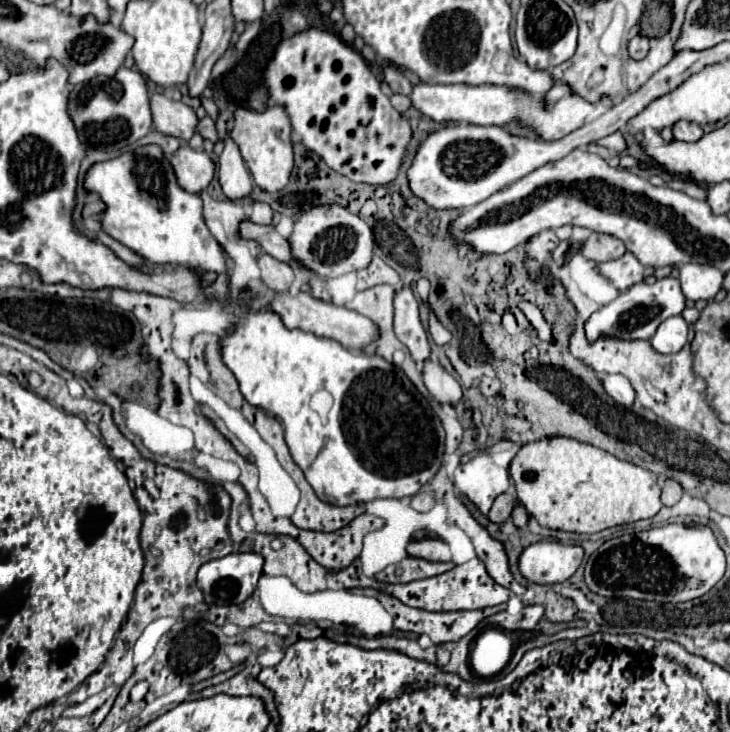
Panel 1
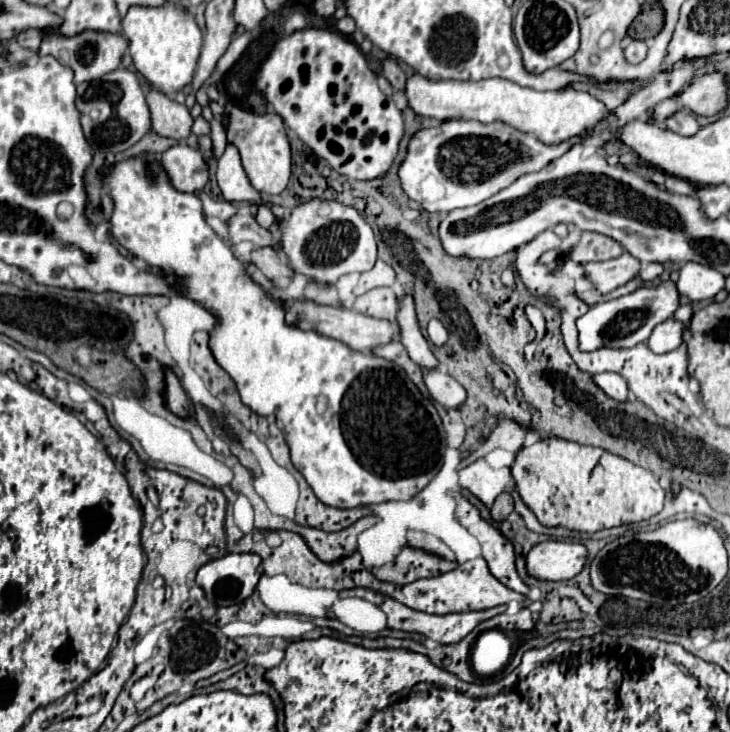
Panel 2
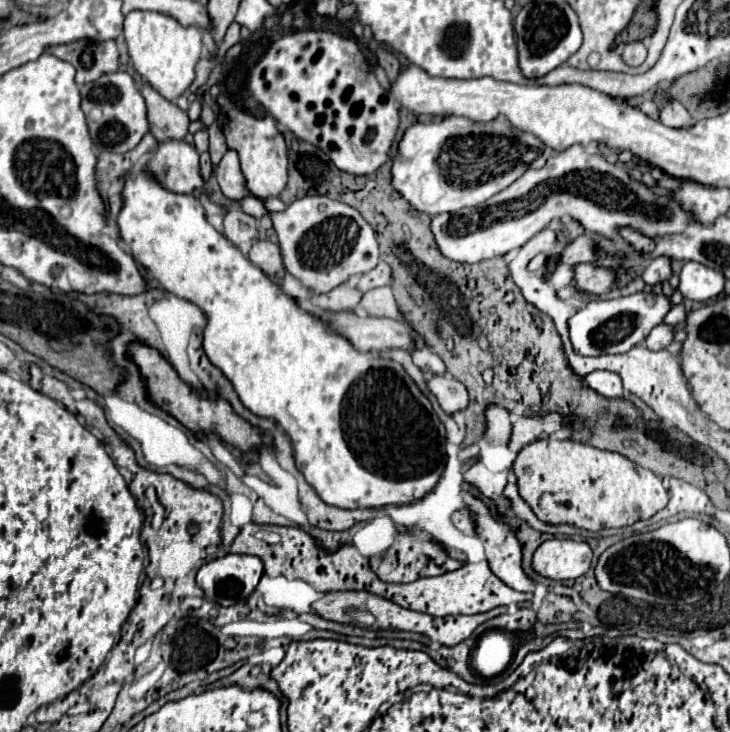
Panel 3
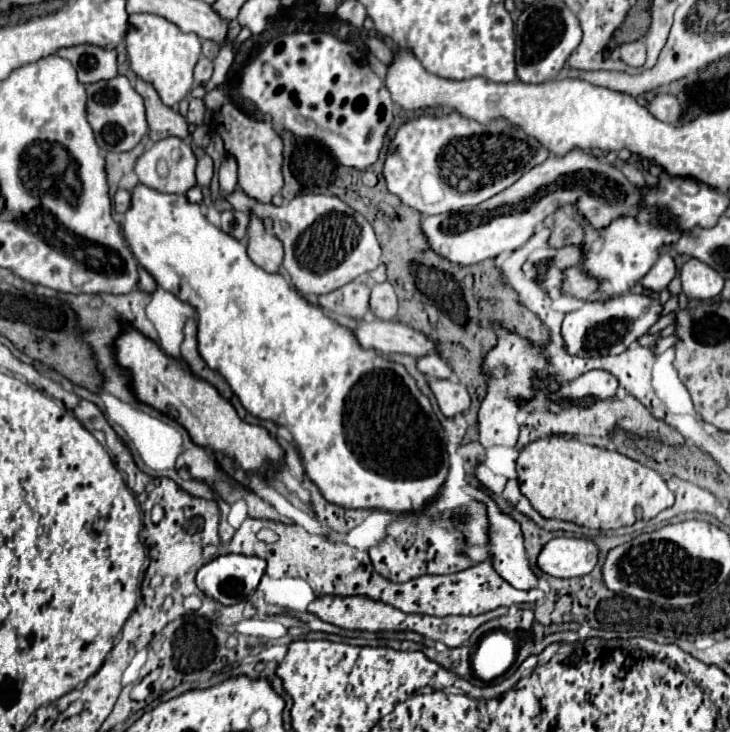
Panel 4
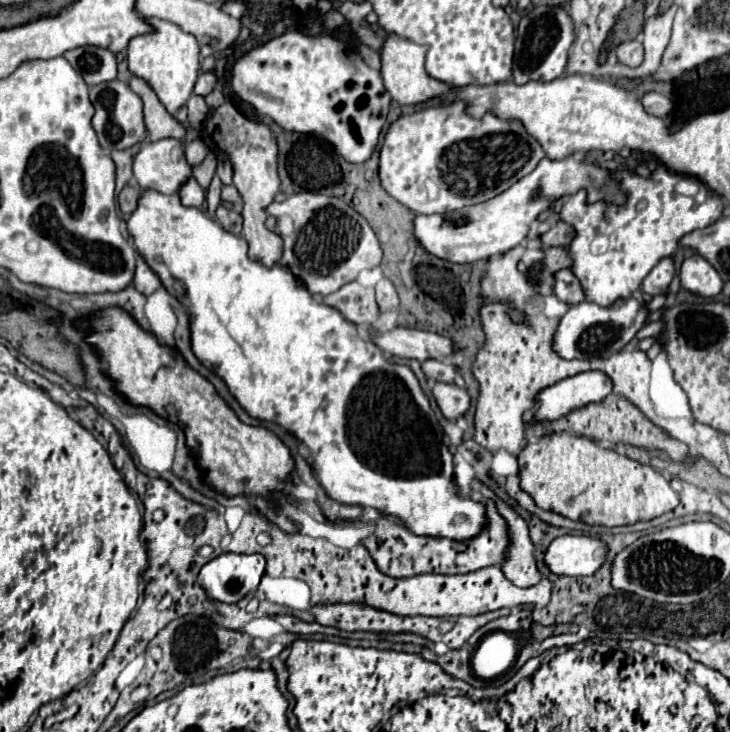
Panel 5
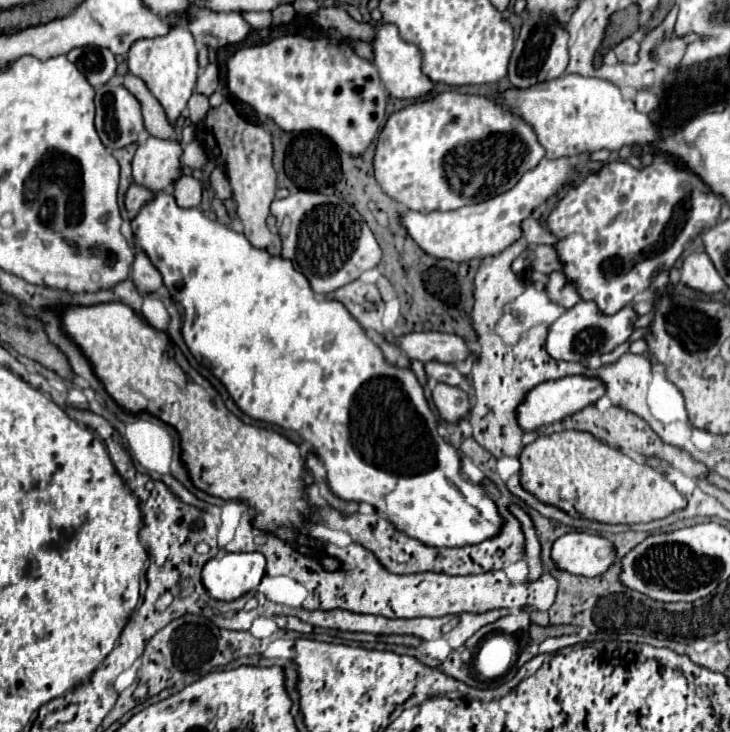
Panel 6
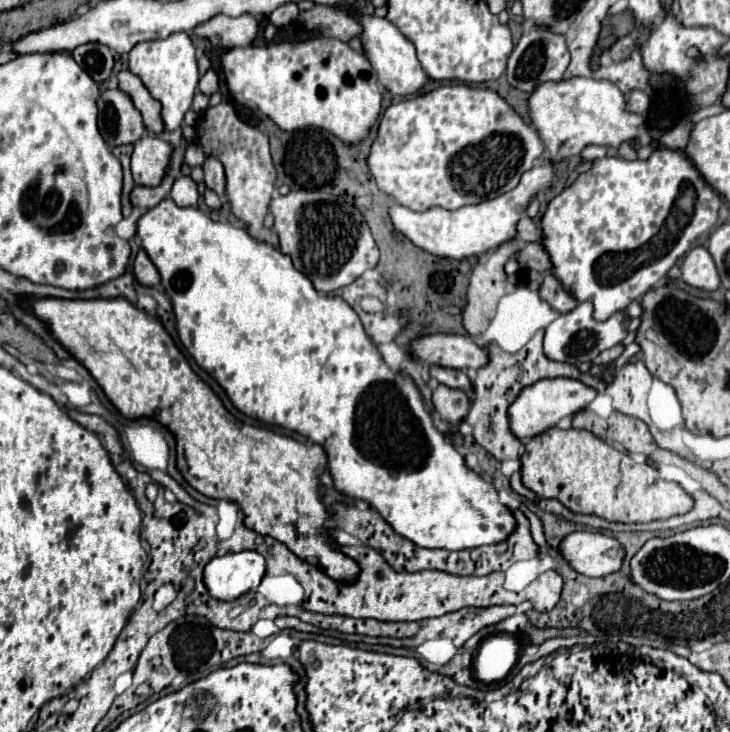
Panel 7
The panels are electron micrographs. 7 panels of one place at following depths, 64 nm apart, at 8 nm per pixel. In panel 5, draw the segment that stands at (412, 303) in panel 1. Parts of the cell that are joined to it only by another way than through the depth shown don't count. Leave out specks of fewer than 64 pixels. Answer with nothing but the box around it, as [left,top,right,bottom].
[422,360,458,384]

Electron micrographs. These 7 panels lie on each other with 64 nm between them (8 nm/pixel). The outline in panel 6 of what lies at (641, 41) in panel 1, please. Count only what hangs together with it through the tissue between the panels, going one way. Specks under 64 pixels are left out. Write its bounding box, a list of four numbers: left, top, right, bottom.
[614,38,638,62]

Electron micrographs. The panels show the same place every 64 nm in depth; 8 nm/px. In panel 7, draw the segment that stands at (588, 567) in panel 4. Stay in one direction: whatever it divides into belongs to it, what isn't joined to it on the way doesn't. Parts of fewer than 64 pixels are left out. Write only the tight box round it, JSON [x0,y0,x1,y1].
[562,532,624,576]

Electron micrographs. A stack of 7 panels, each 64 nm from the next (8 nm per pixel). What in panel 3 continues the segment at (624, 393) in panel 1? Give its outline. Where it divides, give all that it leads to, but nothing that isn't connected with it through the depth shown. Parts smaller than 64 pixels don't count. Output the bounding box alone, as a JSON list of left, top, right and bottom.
[582,370,624,398]

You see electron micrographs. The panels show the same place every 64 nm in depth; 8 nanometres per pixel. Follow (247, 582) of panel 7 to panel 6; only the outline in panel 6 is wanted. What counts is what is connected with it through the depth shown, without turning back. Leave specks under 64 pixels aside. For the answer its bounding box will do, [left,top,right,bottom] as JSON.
[202,552,266,600]

